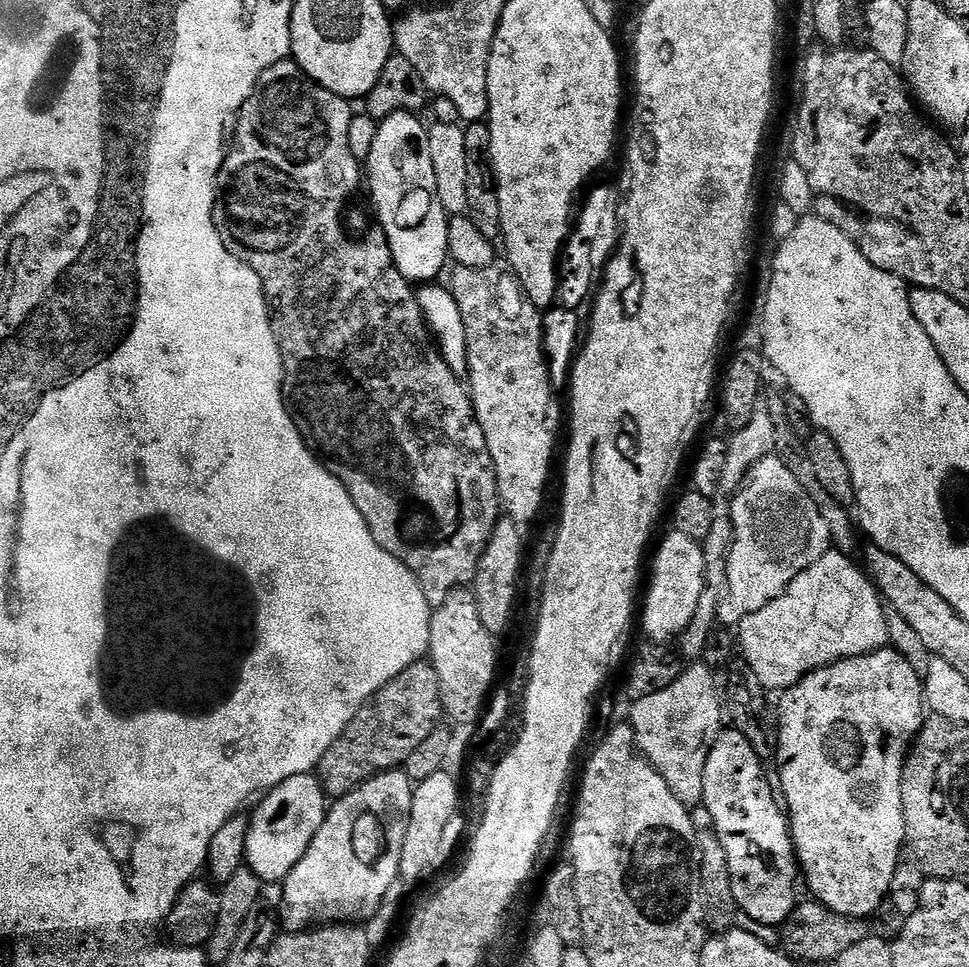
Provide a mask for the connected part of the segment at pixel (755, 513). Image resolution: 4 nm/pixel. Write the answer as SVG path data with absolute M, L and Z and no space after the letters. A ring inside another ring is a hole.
M771 454L761 458L748 471L748 477L740 490L732 497L732 547L728 552L728 580L726 595L720 602L718 620L722 625L739 626L742 618L754 614L754 610L762 610L774 598L778 598L822 554L826 554L832 547L830 526L826 526L822 514L818 514L818 506L814 506L814 498L802 486L802 482L795 476L779 455Z

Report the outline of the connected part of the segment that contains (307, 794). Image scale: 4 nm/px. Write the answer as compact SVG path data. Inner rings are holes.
M312 774L286 778L286 782L271 789L260 802L256 813L250 816L245 848L246 866L265 885L279 885L290 870L302 862L306 850L310 850L310 842L314 842L314 834L318 834L322 826L326 815L324 787Z

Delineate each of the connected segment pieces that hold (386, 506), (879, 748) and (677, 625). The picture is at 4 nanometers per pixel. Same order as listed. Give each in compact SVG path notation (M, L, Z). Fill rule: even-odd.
M289 58L274 62L274 66L270 66L270 70L262 74L236 120L230 147L216 179L216 208L212 217L228 252L250 266L250 270L254 270L254 274L258 274L262 282L262 290L272 317L272 329L284 363L284 405L292 416L294 426L298 426L309 450L316 453L324 468L330 470L330 474L334 474L334 478L338 478L342 486L346 486L354 506L358 506L366 526L370 526L374 542L378 542L378 546L382 546L386 554L398 558L398 562L412 571L429 605L435 606L441 604L455 588L473 583L478 562L490 542L497 521L502 518L502 505L496 485L494 462L486 446L486 434L472 409L472 397L465 381L454 375L450 366L446 366L436 341L430 338L424 311L420 309L416 297L417 289L398 270L390 254L386 234L378 226L369 227L359 238L353 238L346 231L346 209L350 204L348 199L355 194L356 187L359 184L361 187L362 184L361 161L356 160L350 152L349 133L354 109L348 104L351 103L345 97L335 96L330 90L315 84L295 60Z
M889 646L887 648L880 648L877 652L867 652L864 656L851 656L845 660L838 660L835 664L827 664L825 668L819 668L810 673L809 676L804 676L797 682L794 687L787 689L783 693L784 696L780 700L780 720L778 716L778 731L776 734L776 754L774 757L775 763L780 763L780 788L782 793L782 804L786 809L786 815L788 818L788 826L792 829L792 846L796 849L796 859L798 861L799 871L802 873L802 880L808 883L808 888L813 897L819 900L830 910L834 910L838 914L843 916L858 916L861 918L872 918L872 915L879 910L880 907L885 907L888 900L888 891L890 890L890 878L894 878L894 870L902 862L902 856L900 856L900 844L905 843L904 838L904 815L902 814L902 790L900 789L900 779L902 778L902 770L904 769L904 758L908 754L909 747L913 740L920 732L921 726L926 719L926 705L924 703L924 685L922 683L921 673L914 670L914 666L910 666L910 662L906 662L906 658L902 658L902 654L898 654L896 649Z
M675 530L660 544L656 561L652 564L652 581L648 584L648 597L644 600L644 632L649 641L668 642L679 637L694 617L705 586L703 550L694 538Z

